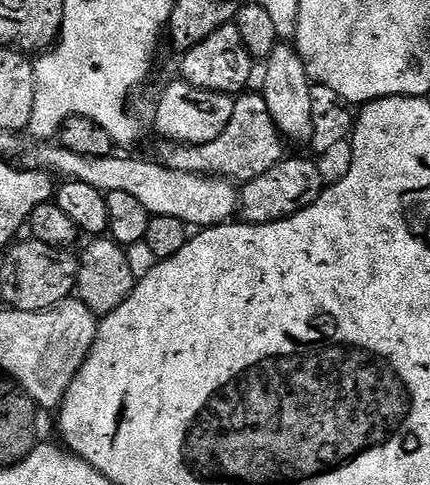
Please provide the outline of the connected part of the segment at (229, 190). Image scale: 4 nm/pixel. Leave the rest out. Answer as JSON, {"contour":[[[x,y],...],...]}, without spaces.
{"contour":[[[32,144],[28,150],[29,167],[46,170],[64,180],[90,184],[107,193],[126,192],[134,196],[151,215],[174,216],[192,228],[223,226],[231,221],[239,209],[239,191],[227,179],[207,174],[178,172],[160,165],[159,161],[147,162],[144,158],[91,158],[78,156],[59,144]]]}

